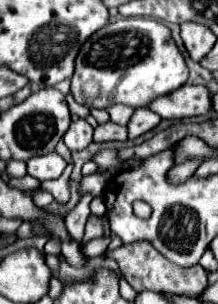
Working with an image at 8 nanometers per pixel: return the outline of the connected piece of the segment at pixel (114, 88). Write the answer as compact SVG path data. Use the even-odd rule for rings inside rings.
M127 17L127 19L119 19L115 23L101 27L83 43L83 47L79 49L79 55L75 59L75 77L71 77L71 93L75 95L75 99L83 99L83 103L87 107L105 109L111 103L123 103L133 109L139 109L139 107L147 107L157 97L179 89L181 85L185 85L187 77L189 77L189 71L187 71L185 59L183 59L181 51L177 49L169 27L161 21L147 19L147 17ZM89 79L99 83L99 97L85 101L81 89L83 89L83 83Z

